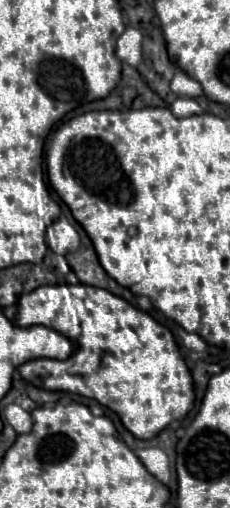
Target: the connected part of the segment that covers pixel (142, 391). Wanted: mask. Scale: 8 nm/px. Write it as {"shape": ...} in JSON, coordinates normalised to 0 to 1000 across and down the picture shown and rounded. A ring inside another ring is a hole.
{"shape":[[[339,559],[304,563],[304,579],[357,642],[357,657],[330,669],[348,681],[322,701],[270,713],[113,713],[78,724],[96,744],[165,764],[330,772],[417,783],[435,795],[496,807],[591,862],[670,862],[739,831],[791,827],[843,799],[843,752],[748,654],[470,571]],[[426,654],[435,681],[391,669],[400,657]]]}

